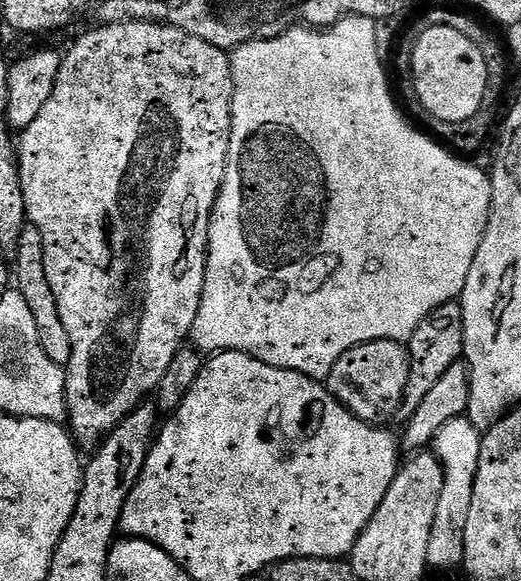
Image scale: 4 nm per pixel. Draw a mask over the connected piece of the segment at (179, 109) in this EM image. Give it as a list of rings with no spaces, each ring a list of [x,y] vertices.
[[[111,22],[96,28],[98,30],[87,31],[69,51],[64,51],[55,92],[51,92],[51,100],[43,104],[43,112],[31,120],[27,129],[20,131],[17,146],[28,225],[39,228],[39,236],[43,236],[47,284],[51,284],[51,292],[55,292],[59,320],[63,320],[63,328],[67,328],[67,337],[71,339],[71,360],[64,367],[67,426],[81,448],[96,447],[132,410],[148,399],[145,398],[148,394],[150,397],[156,391],[171,360],[175,360],[175,352],[186,345],[193,333],[203,296],[205,262],[209,258],[209,221],[227,168],[233,119],[233,63],[226,51],[165,22]]]

